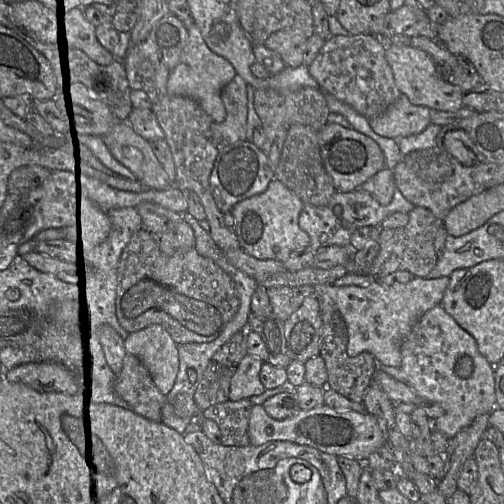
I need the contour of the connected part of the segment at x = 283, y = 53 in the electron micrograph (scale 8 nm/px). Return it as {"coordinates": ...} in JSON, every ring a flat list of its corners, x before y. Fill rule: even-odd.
{"coordinates":[[284,29,271,34,264,45,274,51,286,66,296,68,303,64,307,39,300,31]]}

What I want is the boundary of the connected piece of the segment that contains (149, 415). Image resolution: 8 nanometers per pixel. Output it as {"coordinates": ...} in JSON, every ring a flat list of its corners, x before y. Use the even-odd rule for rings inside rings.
{"coordinates":[[129,354,125,357,121,372,115,375,114,390,130,406,130,410,150,421,161,422,167,397,159,391,149,371,136,356]]}

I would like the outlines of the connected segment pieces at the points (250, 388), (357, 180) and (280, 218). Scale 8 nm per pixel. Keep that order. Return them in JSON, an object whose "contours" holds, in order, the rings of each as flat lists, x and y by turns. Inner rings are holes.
{"contours":[[[249,354,241,360,230,381,229,400,249,399,266,390,259,377,263,363,261,359]],[[328,122,318,131,318,142,324,167,339,192,346,193,358,189,376,173,386,168,385,157,379,145,353,128]],[[277,178,261,194,243,200,231,210,234,218,233,232,241,248,259,260,285,262,296,251,310,245,309,235,300,227,299,216,304,202]]]}

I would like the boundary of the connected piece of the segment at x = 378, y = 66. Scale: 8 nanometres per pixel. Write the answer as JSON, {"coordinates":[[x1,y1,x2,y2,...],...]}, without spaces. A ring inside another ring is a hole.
{"coordinates":[[371,34,332,35,325,40,308,71,322,89,371,119,384,113,402,95,385,58,385,49,384,42]]}

